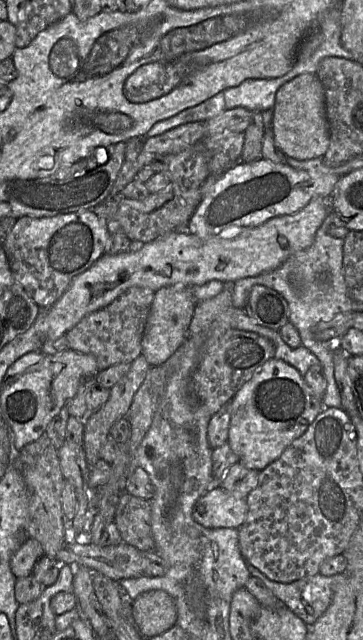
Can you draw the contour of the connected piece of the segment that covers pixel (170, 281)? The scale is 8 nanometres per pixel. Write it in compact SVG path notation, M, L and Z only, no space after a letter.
M331 196L317 197L296 213L273 217L258 226L232 226L222 230L218 235L207 238L198 237L183 229L170 232L146 243L137 251L104 254L89 269L76 276L63 295L47 310L47 331L44 334L44 340L54 341L66 335L85 316L108 306L132 287L149 288L154 292L171 285L183 285L191 288L211 280L224 283L235 282L242 278L254 277L275 270L292 254L307 249L313 244L317 230L330 211Z

